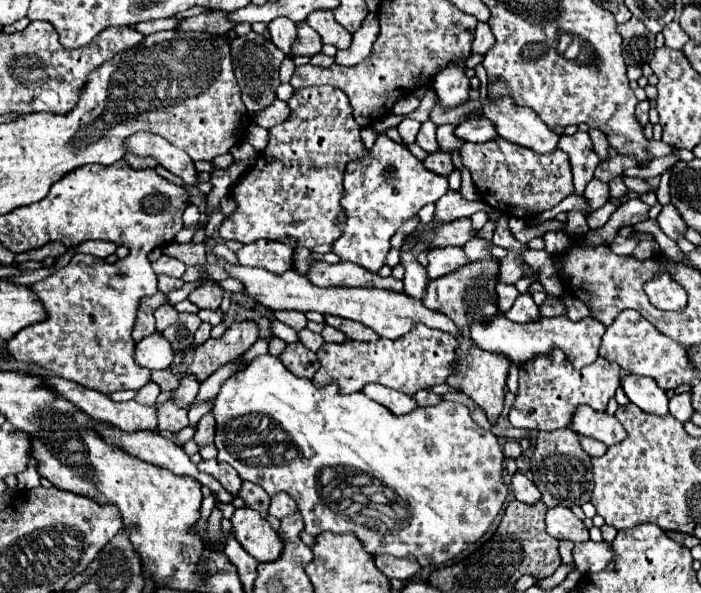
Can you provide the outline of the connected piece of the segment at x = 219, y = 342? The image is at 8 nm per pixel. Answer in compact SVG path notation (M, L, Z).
M252 321L234 323L234 325L230 325L230 327L226 329L226 333L224 333L222 337L218 337L218 339L208 339L208 341L204 341L204 343L198 345L198 347L186 349L184 355L182 355L182 363L176 365L176 367L172 367L170 371L172 371L178 379L182 379L184 375L194 375L198 383L204 383L218 367L226 365L228 361L238 359L246 349L250 349L256 339L258 339L258 325L256 325L256 323L252 323Z

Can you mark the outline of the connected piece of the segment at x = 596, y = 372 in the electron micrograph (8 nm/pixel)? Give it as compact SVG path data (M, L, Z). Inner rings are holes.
M552 349L548 355L542 353L520 367L520 393L510 409L510 423L522 429L554 431L568 427L578 405L592 405L604 411L608 401L620 387L620 367L598 357L584 369L574 369L560 349Z

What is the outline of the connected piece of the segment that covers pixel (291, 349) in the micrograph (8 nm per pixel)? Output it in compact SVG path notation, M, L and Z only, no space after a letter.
M302 343L286 345L284 353L280 355L280 361L286 365L290 373L294 373L296 377L306 377L306 379L312 379L320 367L316 353L306 349Z

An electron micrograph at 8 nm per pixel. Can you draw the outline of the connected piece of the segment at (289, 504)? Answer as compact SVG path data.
M276 493L272 497L272 503L270 503L268 513L274 515L274 517L278 517L278 519L282 519L282 517L286 517L290 513L296 513L296 509L298 509L296 507L296 501L288 493Z

